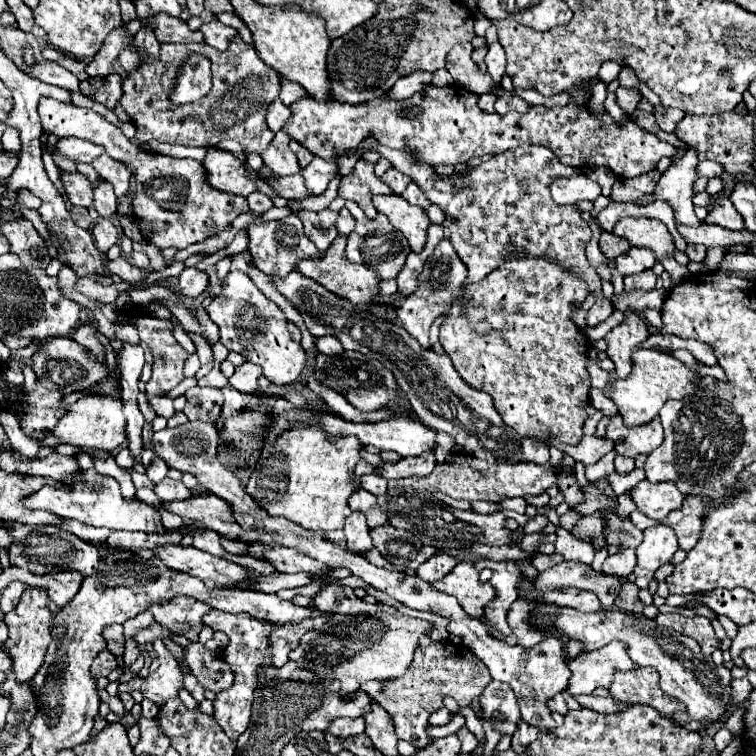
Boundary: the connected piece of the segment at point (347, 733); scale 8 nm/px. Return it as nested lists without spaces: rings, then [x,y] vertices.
[[[335,718],[329,724],[329,732],[339,738],[351,738],[365,732],[365,718]]]

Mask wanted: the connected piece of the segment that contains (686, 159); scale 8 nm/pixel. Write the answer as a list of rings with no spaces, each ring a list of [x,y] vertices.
[[[689,148],[685,152],[683,158],[675,160],[659,178],[655,194],[653,196],[645,196],[641,200],[637,200],[637,204],[649,204],[655,200],[665,200],[673,206],[675,210],[675,218],[683,224],[689,226],[699,226],[699,218],[693,212],[693,184],[699,178],[697,174],[697,150]]]

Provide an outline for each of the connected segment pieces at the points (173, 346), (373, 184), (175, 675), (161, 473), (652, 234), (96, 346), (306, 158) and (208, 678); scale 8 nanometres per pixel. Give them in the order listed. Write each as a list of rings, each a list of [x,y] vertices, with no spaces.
[[[131,308],[137,314],[141,342],[153,350],[153,378],[145,384],[147,396],[163,396],[183,380],[187,350],[173,336],[173,322],[151,316],[145,308]]]
[[[359,160],[353,172],[343,176],[339,184],[339,196],[357,202],[357,206],[365,212],[367,218],[375,218],[378,212],[371,202],[375,194],[393,194],[393,190],[381,178],[375,176],[371,162]]]
[[[155,640],[153,648],[159,656],[161,666],[145,678],[121,682],[119,692],[131,693],[138,690],[145,698],[163,706],[167,700],[179,696],[179,690],[183,688],[183,672],[179,668],[179,662],[163,644],[163,640]]]
[[[153,458],[153,462],[149,464],[149,468],[147,468],[147,476],[149,476],[149,480],[153,482],[153,484],[159,484],[163,478],[165,478],[165,474],[167,474],[167,466],[165,466],[165,462],[161,460],[161,458]]]
[[[623,218],[617,222],[615,230],[617,236],[629,240],[631,246],[639,248],[649,248],[657,256],[657,260],[669,256],[673,258],[675,254],[675,244],[673,236],[669,234],[667,226],[661,220],[651,220],[651,218]]]
[[[83,320],[83,324],[73,334],[73,340],[77,340],[79,344],[83,344],[91,354],[95,354],[95,358],[99,358],[103,362],[103,346],[97,342],[95,328],[93,328],[93,324],[89,320]]]
[[[291,142],[291,150],[295,152],[295,156],[299,158],[299,166],[301,168],[305,168],[311,160],[313,160],[313,154],[309,154],[309,150],[305,150],[301,144],[297,144],[297,142]]]
[[[193,642],[185,648],[185,658],[191,666],[193,676],[203,684],[205,690],[221,692],[233,686],[233,672],[221,654],[207,650],[201,642]]]

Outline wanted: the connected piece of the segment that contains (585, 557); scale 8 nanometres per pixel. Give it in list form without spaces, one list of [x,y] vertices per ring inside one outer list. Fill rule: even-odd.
[[[557,528],[557,542],[555,542],[555,552],[559,552],[565,560],[581,560],[585,564],[593,562],[595,548],[587,542],[575,540],[565,528]]]

